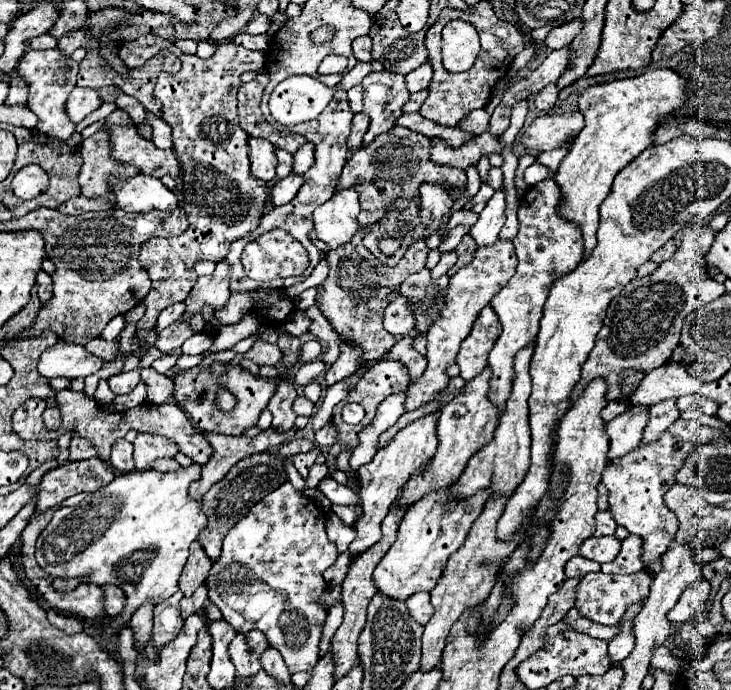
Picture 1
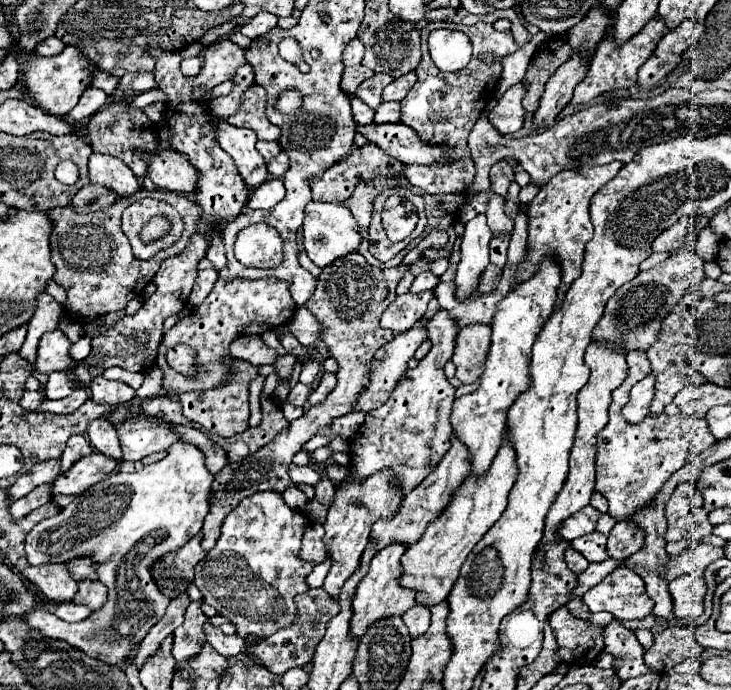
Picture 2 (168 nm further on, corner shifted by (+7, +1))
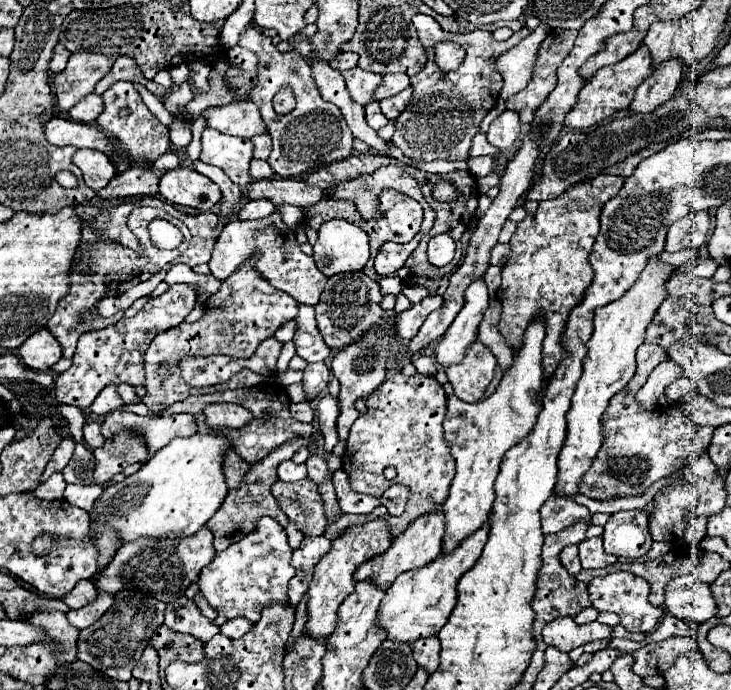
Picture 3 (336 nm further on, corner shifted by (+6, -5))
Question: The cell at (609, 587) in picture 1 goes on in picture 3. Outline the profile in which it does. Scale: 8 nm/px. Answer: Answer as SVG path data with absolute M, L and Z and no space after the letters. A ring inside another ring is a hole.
M612 572L606 576L598 576L588 584L592 608L616 612L620 616L622 626L628 632L646 632L648 634L658 624L662 610L648 602L648 592L650 592L650 586L646 584L646 580L642 580L640 576L634 576L630 572Z

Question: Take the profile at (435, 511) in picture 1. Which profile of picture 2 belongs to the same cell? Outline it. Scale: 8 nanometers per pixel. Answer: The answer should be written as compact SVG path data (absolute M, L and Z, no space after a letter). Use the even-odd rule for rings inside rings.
M393 544L393 546L387 546L385 550L381 550L373 560L371 560L371 566L369 566L369 572L363 576L363 580L357 584L357 590L353 594L353 602L351 602L351 608L353 608L353 618L349 622L349 634L351 638L355 638L357 642L363 638L363 634L367 632L367 628L381 620L381 618L391 618L391 616L403 616L409 608L415 606L413 602L413 590L405 590L399 586L397 578L401 574L401 556L403 556L405 548L401 544Z

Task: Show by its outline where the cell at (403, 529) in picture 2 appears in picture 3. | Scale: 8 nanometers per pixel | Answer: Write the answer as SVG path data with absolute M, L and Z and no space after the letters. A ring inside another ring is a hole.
M438 506L434 512L426 512L422 516L418 516L414 522L410 522L410 526L406 528L406 532L402 532L402 536L396 536L390 544L390 548L386 552L382 552L382 556L374 556L374 560L366 560L358 566L358 570L354 572L356 580L374 580L378 586L388 588L396 576L400 572L406 572L410 568L420 568L428 562L432 562L440 550L442 550L442 538L446 532L446 518L444 518L444 508Z

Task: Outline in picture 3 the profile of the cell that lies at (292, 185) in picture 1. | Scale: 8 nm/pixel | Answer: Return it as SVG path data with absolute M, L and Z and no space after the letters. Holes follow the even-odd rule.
M248 200L242 208L240 208L240 212L238 212L238 218L240 220L254 220L254 218L264 218L264 216L268 216L270 212L274 212L274 204L272 204L272 200Z

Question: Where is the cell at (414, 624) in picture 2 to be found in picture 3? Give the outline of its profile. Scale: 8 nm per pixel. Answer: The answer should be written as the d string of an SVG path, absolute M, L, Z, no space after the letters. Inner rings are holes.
M430 636L428 640L416 640L412 646L414 660L418 666L424 666L428 672L434 672L438 668L438 658L440 658L440 640L438 636Z

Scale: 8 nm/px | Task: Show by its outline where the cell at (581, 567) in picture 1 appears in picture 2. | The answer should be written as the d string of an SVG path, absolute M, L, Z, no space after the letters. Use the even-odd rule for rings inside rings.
M571 546L565 550L565 562L567 562L569 570L575 572L575 574L581 574L589 566L589 562L577 550L573 550Z

